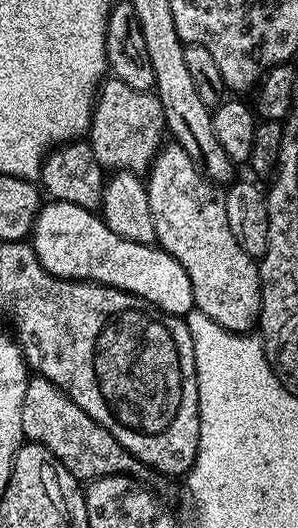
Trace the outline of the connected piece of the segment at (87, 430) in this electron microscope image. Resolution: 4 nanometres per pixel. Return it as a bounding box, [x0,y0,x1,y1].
[24,376,147,483]

